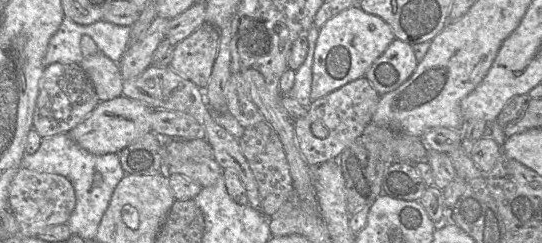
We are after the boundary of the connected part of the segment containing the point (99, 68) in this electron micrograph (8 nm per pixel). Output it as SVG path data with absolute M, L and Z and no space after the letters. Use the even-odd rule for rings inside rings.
M99 51L84 57L80 66L92 81L100 102L122 95L124 79L117 62Z

